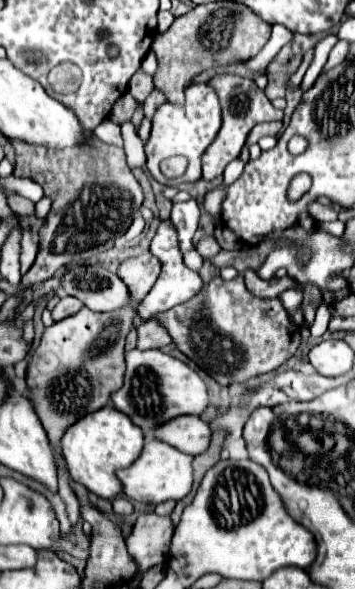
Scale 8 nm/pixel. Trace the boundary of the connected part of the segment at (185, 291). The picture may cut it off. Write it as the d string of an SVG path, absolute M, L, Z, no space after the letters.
M162 219L160 221L158 231L156 231L152 243L150 243L150 253L160 259L162 273L160 273L158 281L154 283L154 287L148 291L148 295L144 297L144 301L138 307L138 315L140 315L142 321L148 321L154 315L160 315L160 313L164 313L164 311L168 311L168 309L172 309L172 307L176 307L180 303L186 303L188 299L192 299L204 287L204 281L198 277L198 273L190 271L184 265L182 255L178 251L178 235L176 235L176 229L174 229L170 219Z

